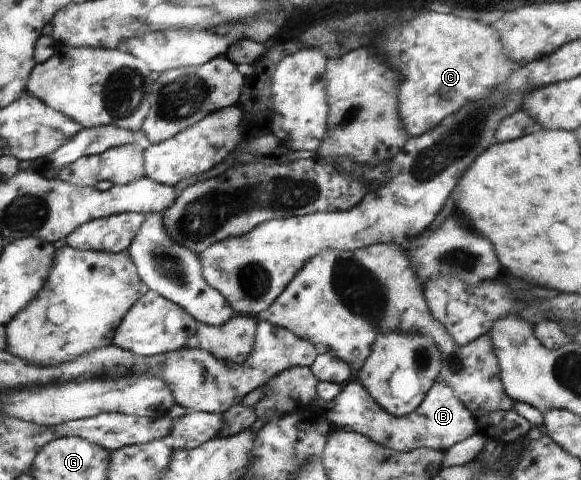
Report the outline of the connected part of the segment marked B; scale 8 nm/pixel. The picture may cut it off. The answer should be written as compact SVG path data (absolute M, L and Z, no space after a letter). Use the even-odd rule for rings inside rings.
M358 381L343 385L343 389L330 401L322 403L322 411L328 417L333 428L351 430L369 437L378 445L389 447L399 452L412 449L433 449L445 451L459 441L464 441L480 433L476 419L469 408L458 398L446 382L436 383L429 389L428 395L416 412L410 415L394 416L382 409L369 390Z

